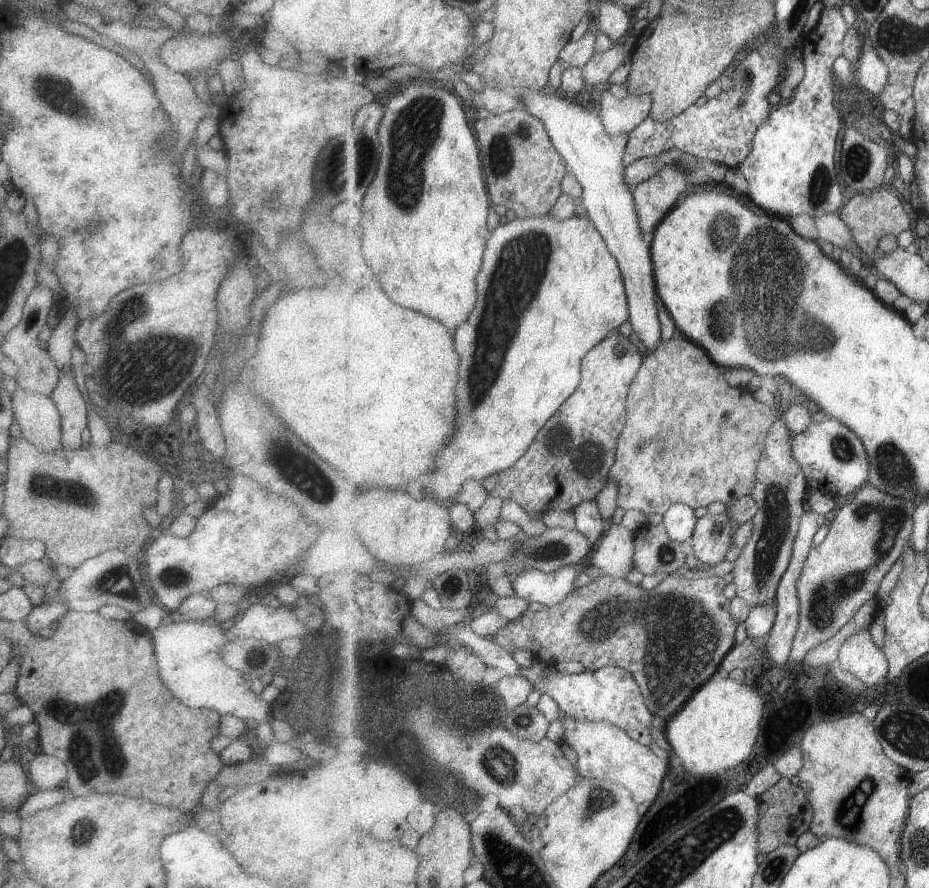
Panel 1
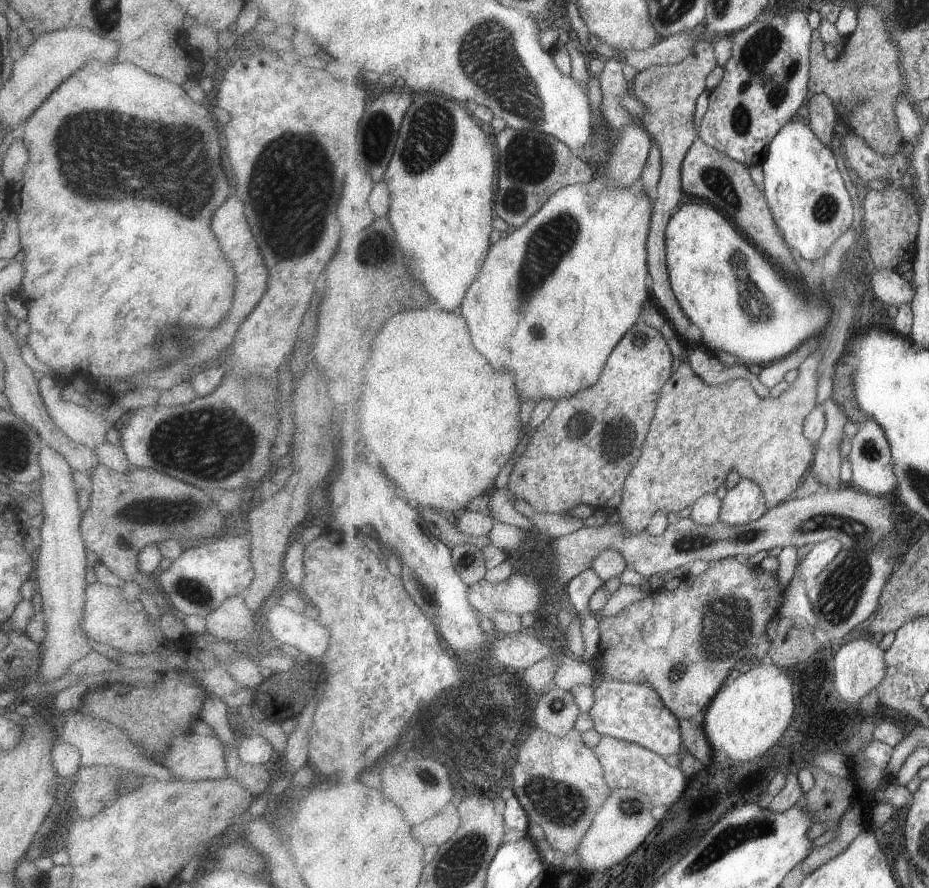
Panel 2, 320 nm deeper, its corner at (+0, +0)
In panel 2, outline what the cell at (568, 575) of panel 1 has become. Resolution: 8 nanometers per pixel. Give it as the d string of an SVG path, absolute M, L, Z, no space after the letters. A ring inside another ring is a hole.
M587 569L568 582L566 597L570 599L571 604L579 612L587 612L591 596L604 584L605 581L597 574L595 569Z

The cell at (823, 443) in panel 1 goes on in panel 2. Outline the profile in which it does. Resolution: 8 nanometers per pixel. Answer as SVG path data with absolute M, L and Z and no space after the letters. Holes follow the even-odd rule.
M865 417L859 432L852 438L852 451L849 461L852 476L849 484L856 489L874 495L892 496L898 488L896 470L892 463L892 446L887 438L886 430L873 418Z

